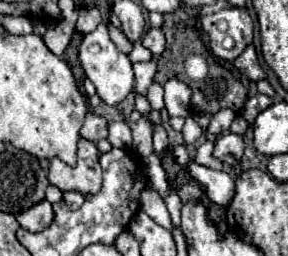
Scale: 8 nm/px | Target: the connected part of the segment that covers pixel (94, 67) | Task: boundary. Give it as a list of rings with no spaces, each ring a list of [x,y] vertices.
[[[100,23],[92,33],[84,35],[82,43],[80,43],[80,61],[82,61],[82,67],[86,71],[86,77],[94,83],[96,87],[96,93],[100,95],[100,99],[106,103],[106,105],[120,105],[126,95],[134,89],[134,73],[132,73],[132,63],[130,59],[120,53],[116,49],[116,45],[110,41],[108,37],[108,27],[104,23]]]

